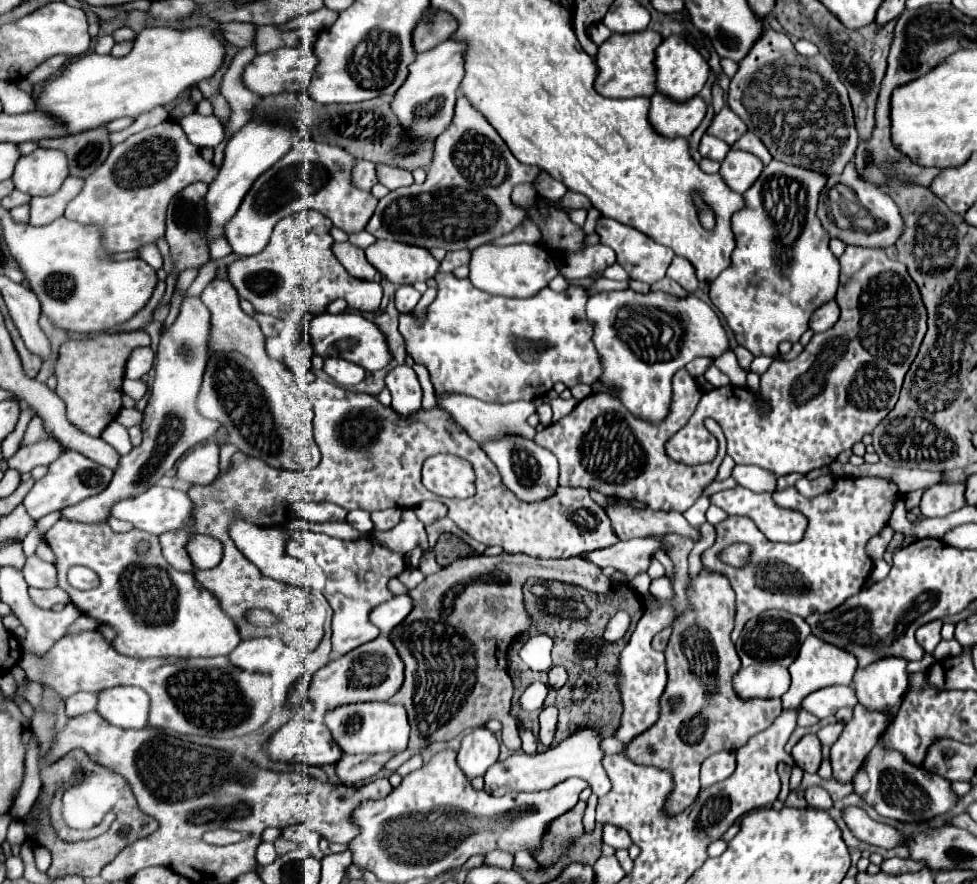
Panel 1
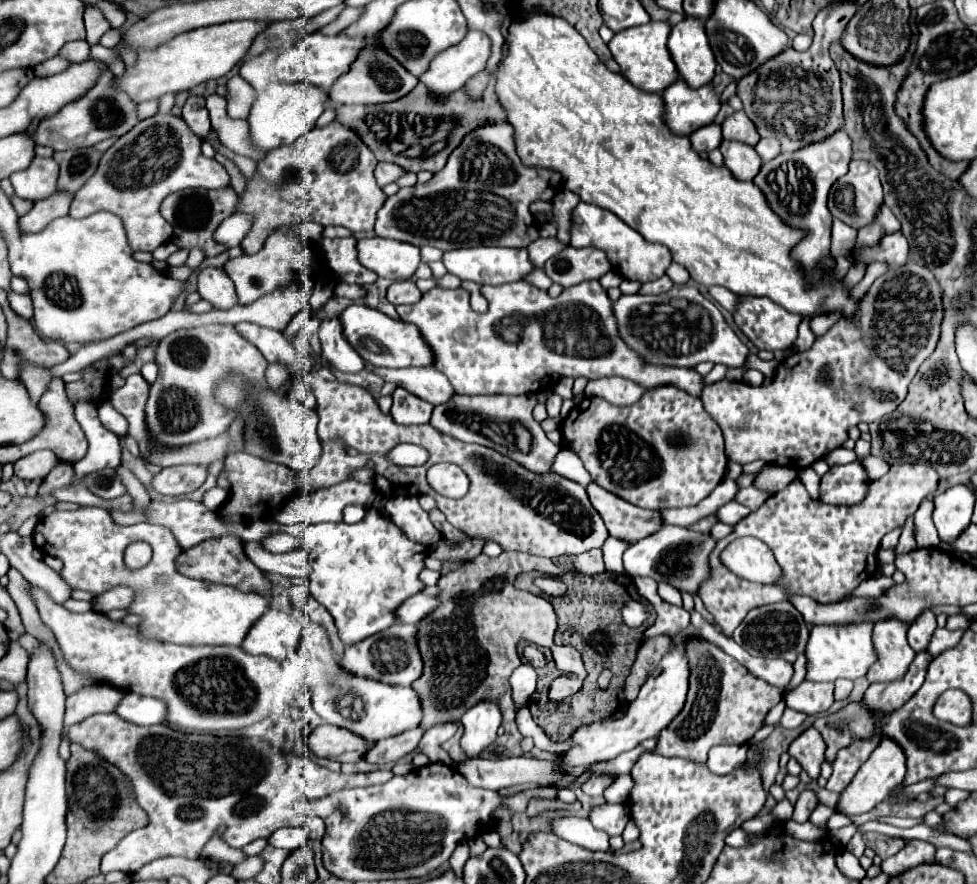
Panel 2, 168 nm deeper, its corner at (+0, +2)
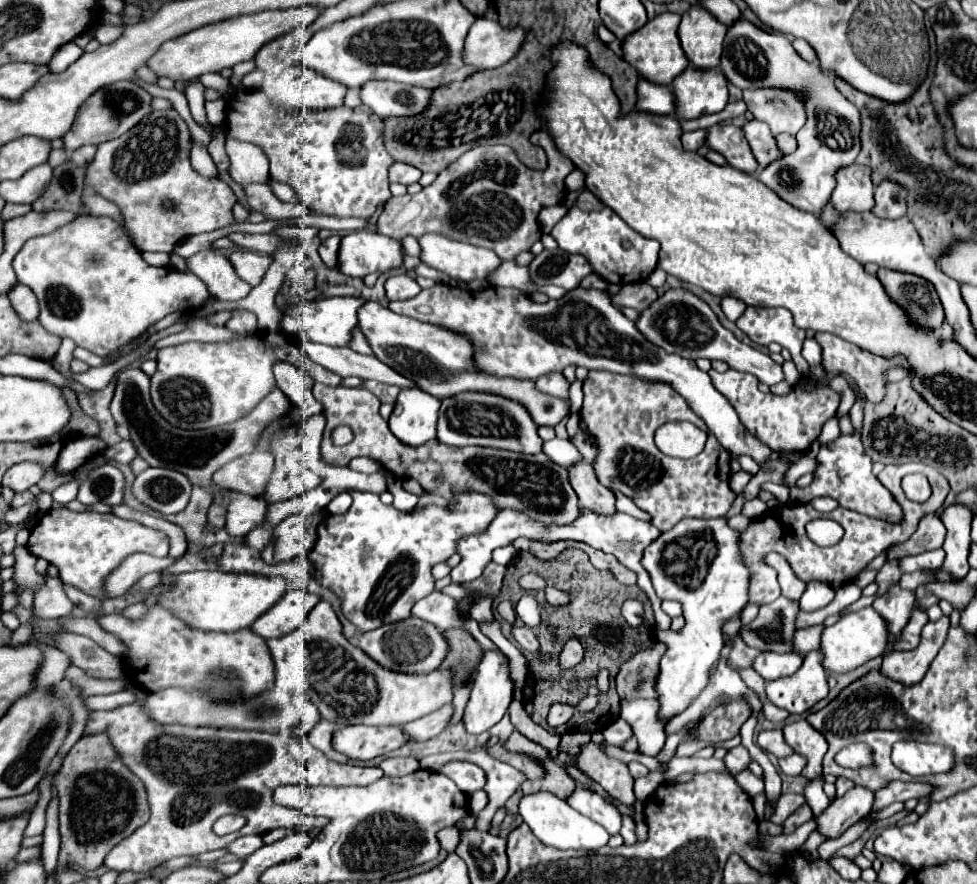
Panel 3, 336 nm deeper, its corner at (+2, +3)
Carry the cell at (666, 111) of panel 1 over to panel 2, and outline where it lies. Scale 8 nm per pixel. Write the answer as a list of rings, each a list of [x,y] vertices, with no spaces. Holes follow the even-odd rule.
[[[681,78],[665,88],[663,100],[663,122],[667,122],[669,130],[679,136],[689,136],[697,128],[711,124],[721,108],[719,96],[711,86],[693,90],[681,82]]]

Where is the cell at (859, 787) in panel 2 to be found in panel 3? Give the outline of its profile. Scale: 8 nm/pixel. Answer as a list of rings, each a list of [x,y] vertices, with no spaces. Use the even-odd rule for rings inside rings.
[[[857,785],[843,797],[833,799],[829,807],[819,817],[815,817],[817,831],[825,839],[837,839],[863,815],[867,815],[871,811],[871,805],[873,805],[873,791]]]

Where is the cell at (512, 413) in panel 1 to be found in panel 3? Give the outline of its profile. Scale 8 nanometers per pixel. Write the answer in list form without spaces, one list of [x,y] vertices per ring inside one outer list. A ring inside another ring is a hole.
[[[305,343],[303,347],[315,363],[327,367],[329,371],[333,371],[341,377],[353,377],[355,375],[361,379],[375,379],[381,383],[399,385],[403,389],[413,387],[413,383],[409,379],[405,379],[403,375],[393,371],[389,365],[381,363],[377,357],[359,355],[359,353],[351,351],[349,347],[333,349],[329,345],[321,345],[321,343]]]

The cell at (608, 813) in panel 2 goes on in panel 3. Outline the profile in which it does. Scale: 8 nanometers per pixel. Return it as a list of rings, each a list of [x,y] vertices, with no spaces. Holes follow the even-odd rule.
[[[575,787],[575,791],[567,797],[567,803],[579,811],[581,815],[593,819],[595,823],[599,823],[601,827],[607,829],[609,835],[617,835],[621,829],[621,815],[617,809],[613,809],[603,797],[599,797],[597,793],[589,791],[589,789],[581,789]]]

